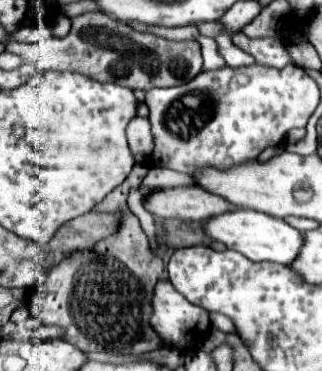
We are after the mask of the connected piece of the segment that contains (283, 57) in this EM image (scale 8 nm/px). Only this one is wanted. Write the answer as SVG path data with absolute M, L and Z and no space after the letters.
M236 33L236 35L232 35L232 43L236 43L242 51L254 55L258 65L270 65L270 67L280 69L280 67L286 67L288 63L292 63L280 37L276 37L276 39L272 39L272 37L248 39L244 33Z

